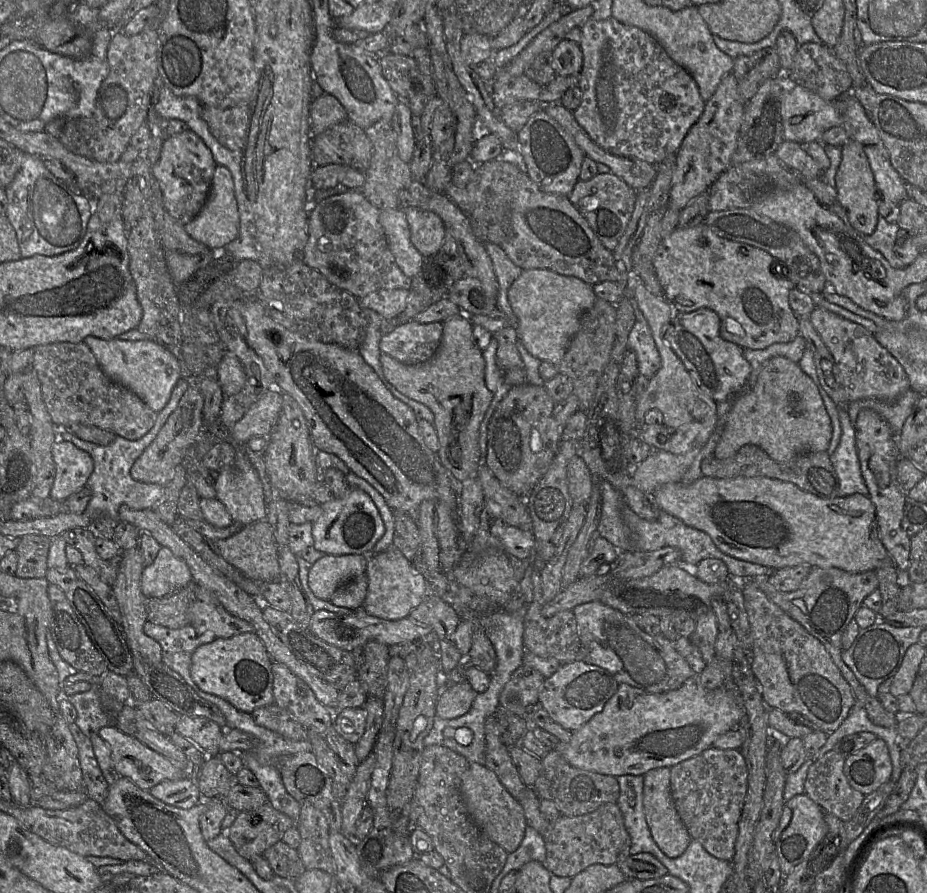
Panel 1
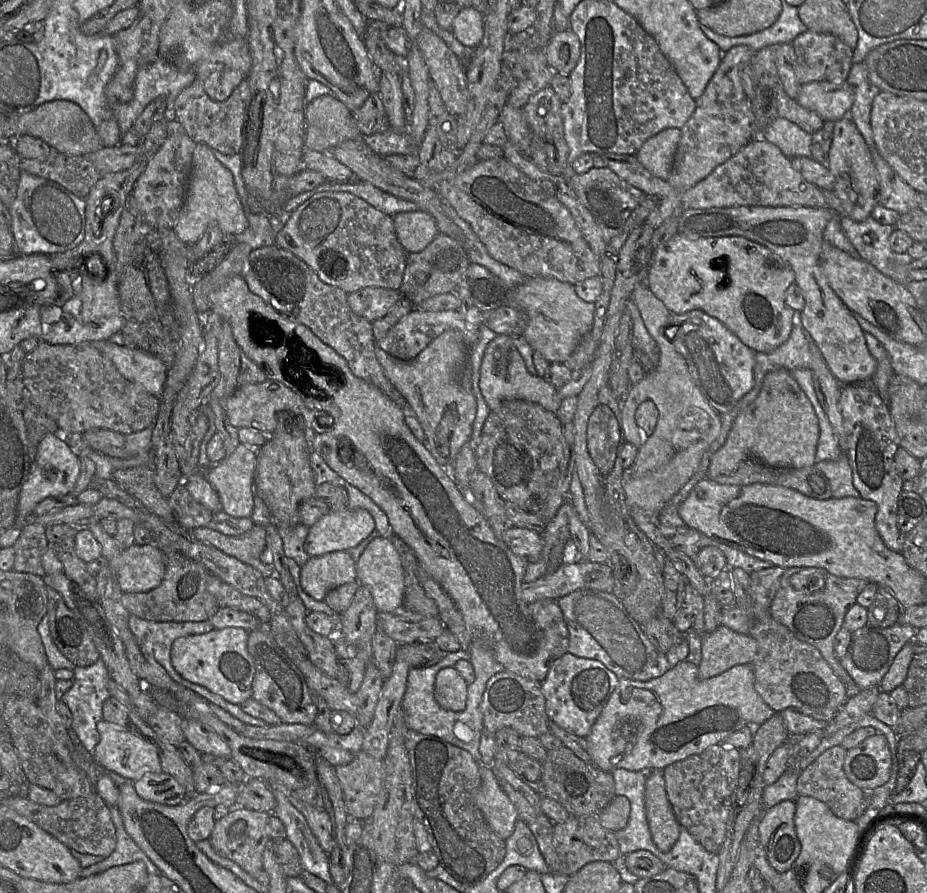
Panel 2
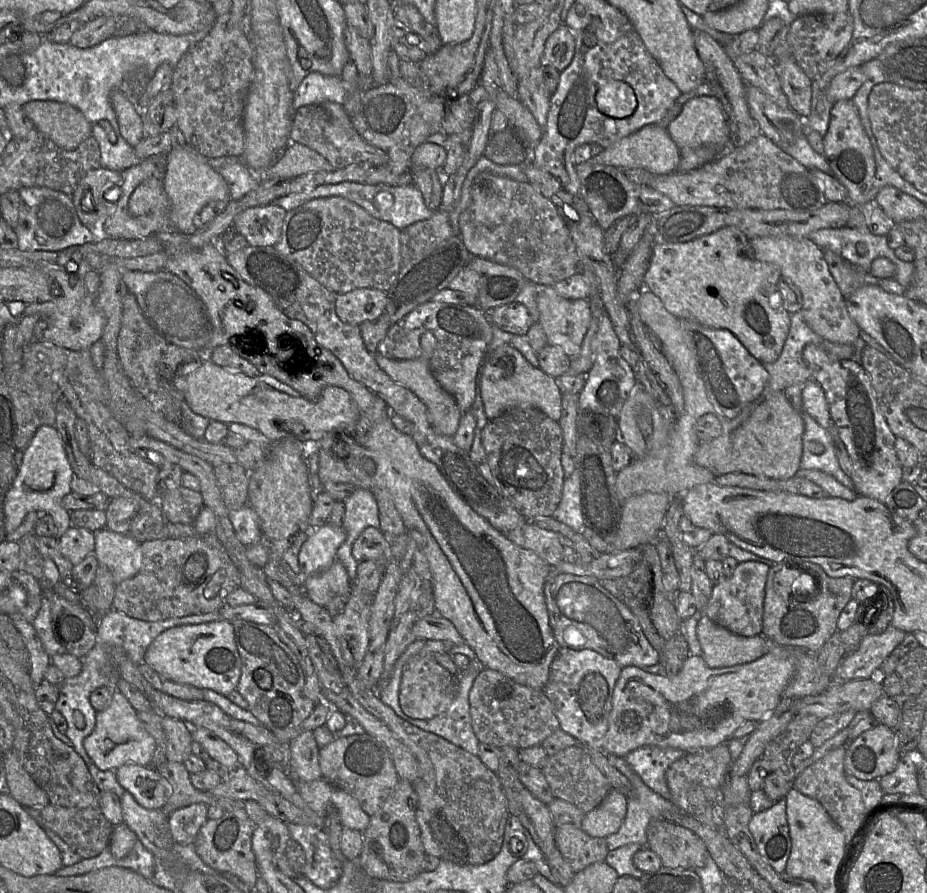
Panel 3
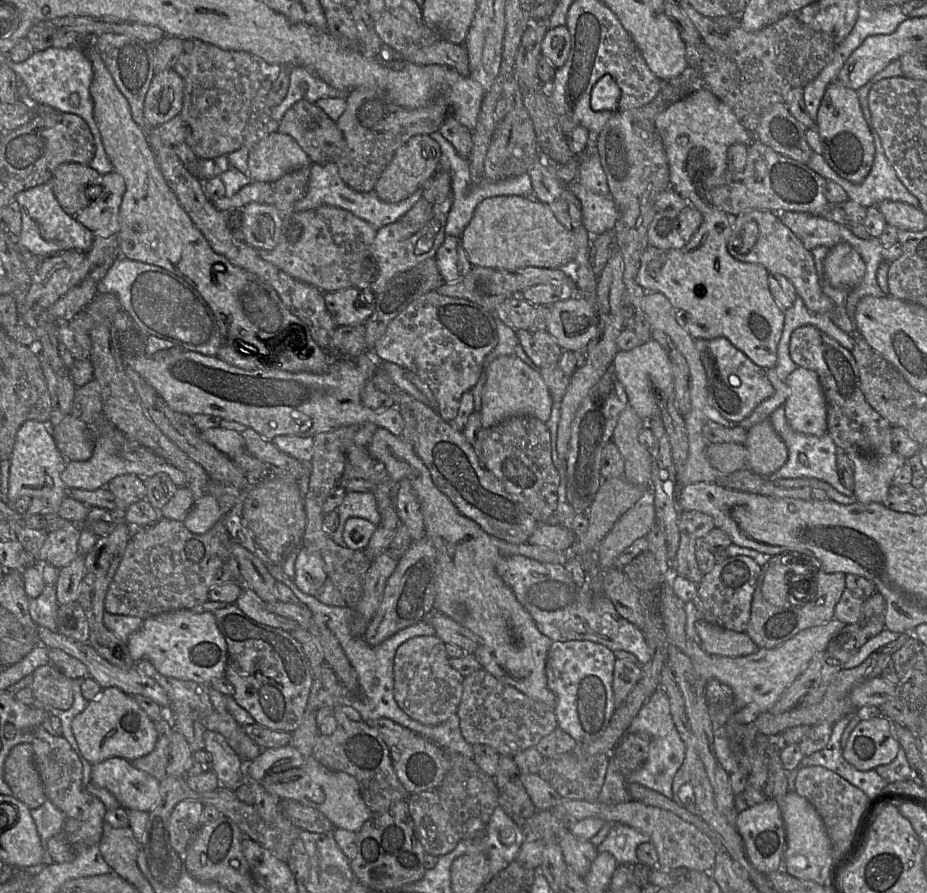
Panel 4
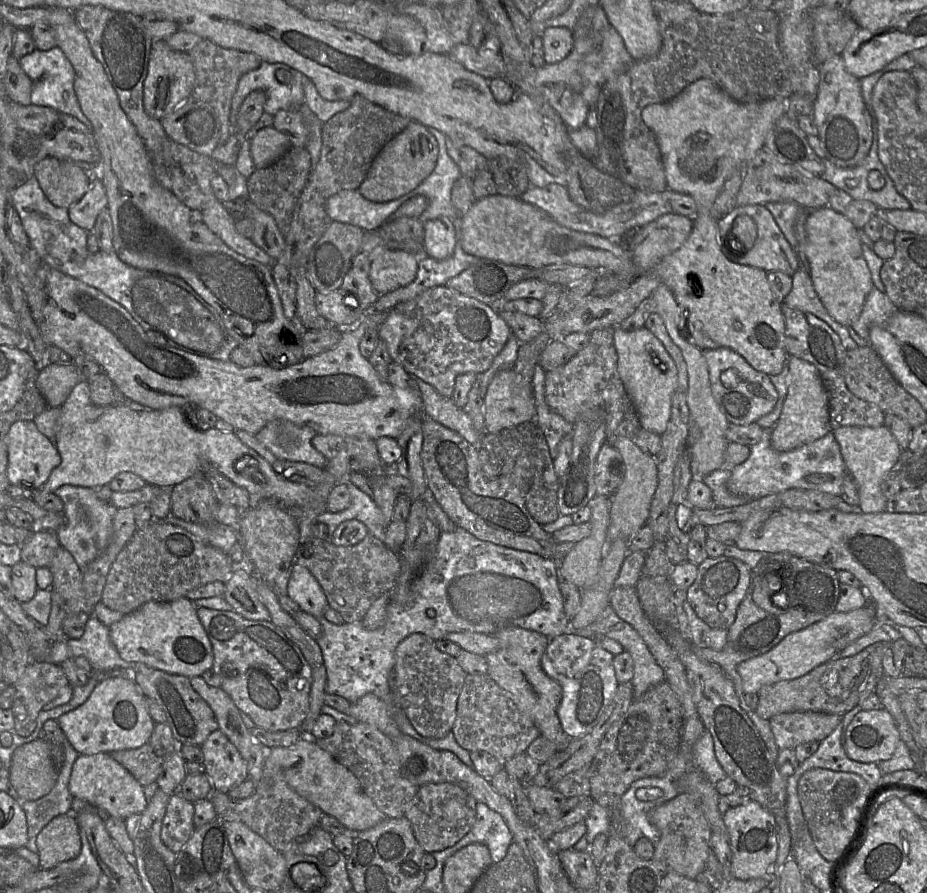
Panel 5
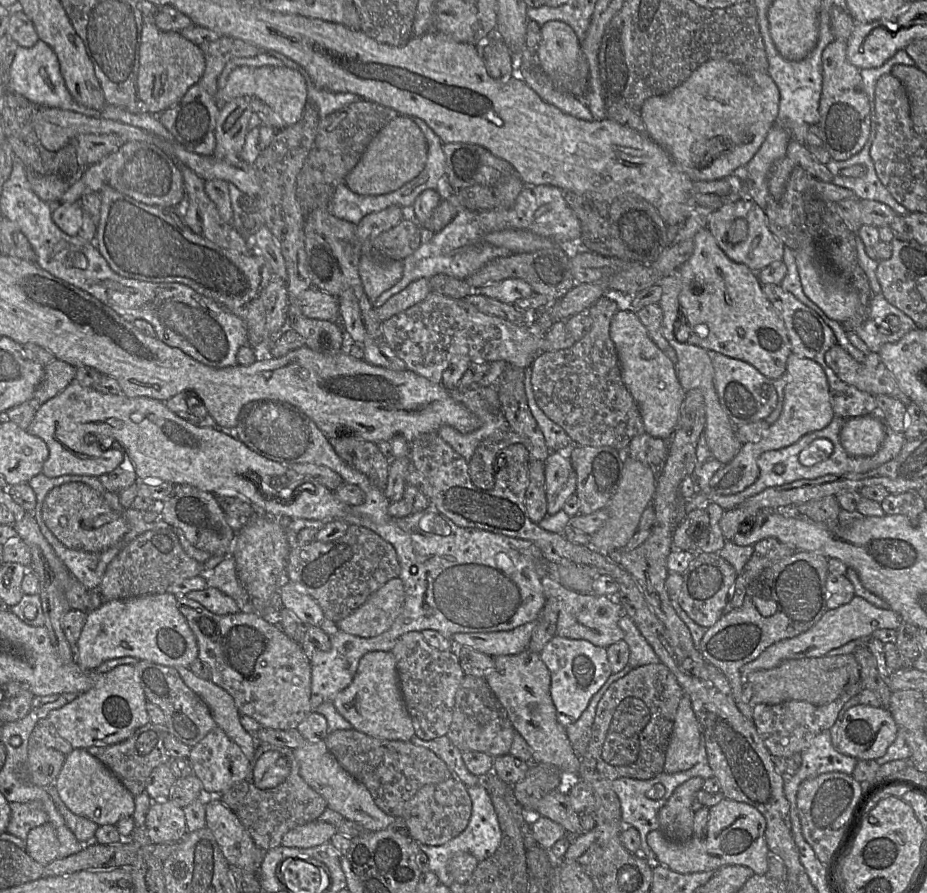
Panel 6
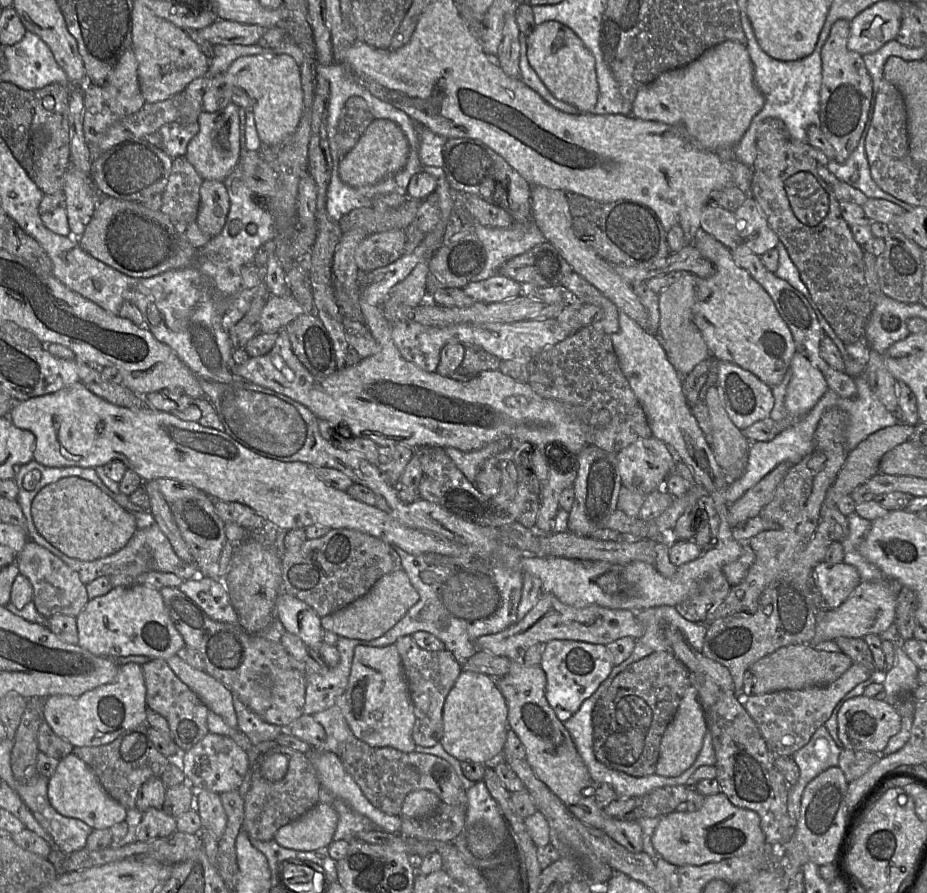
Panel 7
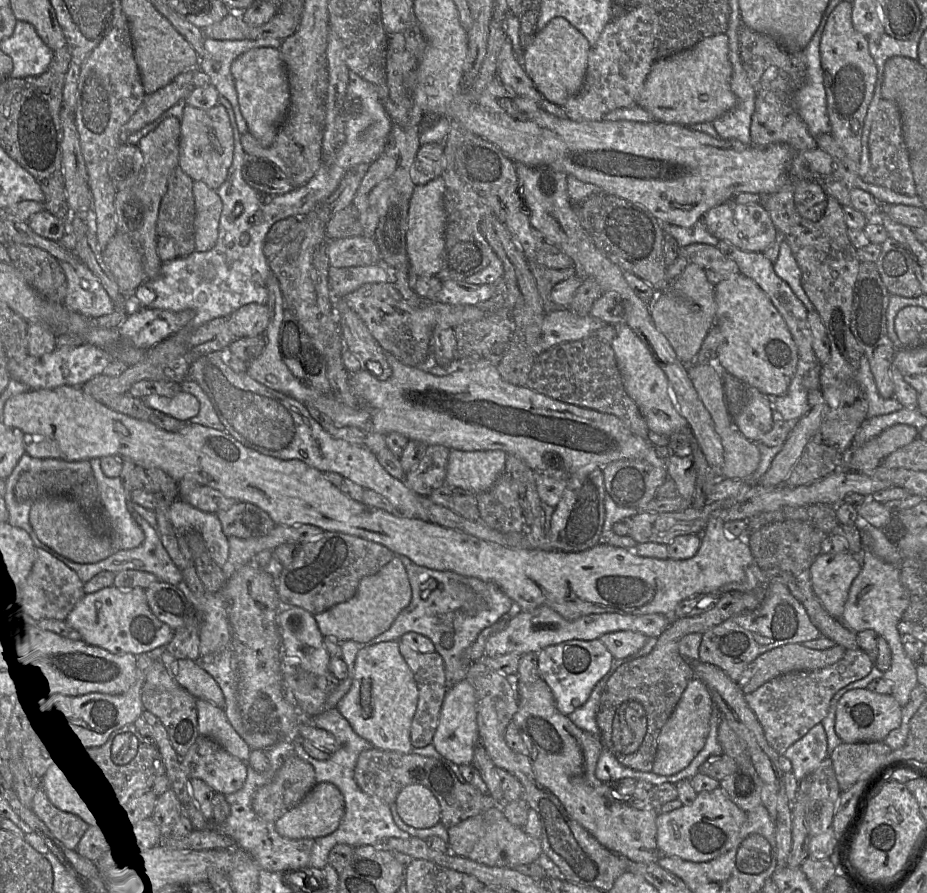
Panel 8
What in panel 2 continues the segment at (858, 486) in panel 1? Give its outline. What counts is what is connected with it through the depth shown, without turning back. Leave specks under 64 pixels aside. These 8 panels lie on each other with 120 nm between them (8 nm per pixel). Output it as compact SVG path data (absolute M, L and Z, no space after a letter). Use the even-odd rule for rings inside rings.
M843 453L837 460L817 462L815 467L828 478L833 498L861 496L853 484L853 471L847 453Z

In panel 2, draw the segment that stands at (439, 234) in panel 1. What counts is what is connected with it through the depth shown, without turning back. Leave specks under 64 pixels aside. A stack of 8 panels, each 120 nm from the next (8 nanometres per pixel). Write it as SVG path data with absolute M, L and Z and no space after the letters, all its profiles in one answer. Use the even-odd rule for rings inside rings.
M420 210L395 215L394 225L396 235L407 253L421 252L440 233L433 217Z

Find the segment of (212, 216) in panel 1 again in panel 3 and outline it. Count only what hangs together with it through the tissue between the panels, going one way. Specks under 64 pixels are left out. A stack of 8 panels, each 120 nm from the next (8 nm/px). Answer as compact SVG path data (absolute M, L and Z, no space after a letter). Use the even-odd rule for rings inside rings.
M187 145L168 152L163 184L170 204L170 223L185 235L197 231L199 214L208 203L230 199L225 179L208 164L206 157ZM273 203L250 207L235 217L233 226L250 246L274 247L285 215L285 210Z

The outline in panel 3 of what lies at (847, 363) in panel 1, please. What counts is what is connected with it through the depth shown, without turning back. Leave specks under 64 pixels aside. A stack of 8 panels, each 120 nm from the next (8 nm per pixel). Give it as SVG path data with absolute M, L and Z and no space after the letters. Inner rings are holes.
M787 235L756 237L750 239L750 247L745 254L748 258L769 262L780 268L783 277L787 277L800 289L802 293L802 315L808 326L820 337L833 343L855 345L860 337L860 328L847 311L845 298L833 278L823 250L810 238L796 238Z

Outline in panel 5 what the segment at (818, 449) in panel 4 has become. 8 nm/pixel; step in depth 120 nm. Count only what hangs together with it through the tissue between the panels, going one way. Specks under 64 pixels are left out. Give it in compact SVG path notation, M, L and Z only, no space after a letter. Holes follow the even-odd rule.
M764 429L760 441L750 447L749 458L732 469L727 482L727 488L731 493L740 497L757 499L789 489L812 489L841 496L845 477L849 473L833 432L793 450L778 451L771 445L770 431L771 429ZM815 474L828 475L829 479L820 483L810 482L808 476Z

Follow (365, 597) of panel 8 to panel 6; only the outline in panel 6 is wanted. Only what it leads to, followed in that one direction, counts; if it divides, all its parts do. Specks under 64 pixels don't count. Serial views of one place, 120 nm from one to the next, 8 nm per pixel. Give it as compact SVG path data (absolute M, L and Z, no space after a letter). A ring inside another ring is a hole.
M389 580L368 600L347 617L338 621L337 627L346 633L370 638L387 631L400 614L405 601L402 580Z

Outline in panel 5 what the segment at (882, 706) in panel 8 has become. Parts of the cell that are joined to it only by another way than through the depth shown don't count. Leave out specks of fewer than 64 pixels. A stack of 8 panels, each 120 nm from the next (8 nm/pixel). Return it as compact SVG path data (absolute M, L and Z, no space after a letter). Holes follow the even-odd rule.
M861 710L845 731L847 757L862 763L889 760L900 740L892 716L885 710Z

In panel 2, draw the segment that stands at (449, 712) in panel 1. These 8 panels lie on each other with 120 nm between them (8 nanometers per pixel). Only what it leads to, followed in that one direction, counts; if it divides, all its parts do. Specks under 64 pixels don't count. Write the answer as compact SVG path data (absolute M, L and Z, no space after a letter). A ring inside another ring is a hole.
M454 667L442 669L436 677L434 697L448 711L461 712L466 707L468 684Z

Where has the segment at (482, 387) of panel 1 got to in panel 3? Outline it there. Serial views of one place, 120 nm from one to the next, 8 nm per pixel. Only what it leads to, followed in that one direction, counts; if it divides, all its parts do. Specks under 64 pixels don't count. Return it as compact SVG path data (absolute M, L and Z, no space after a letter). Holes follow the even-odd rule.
M426 331L421 336L420 345L420 355L414 359L396 360L377 352L375 354L376 362L392 381L409 389L424 403L429 421L438 434L454 437L463 413L455 399L439 385L429 368L429 359L436 347L435 336Z

